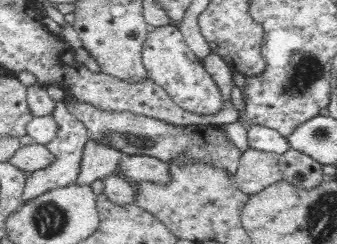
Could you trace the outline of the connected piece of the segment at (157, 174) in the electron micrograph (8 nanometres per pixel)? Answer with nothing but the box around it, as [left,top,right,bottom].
[118,155,170,184]

